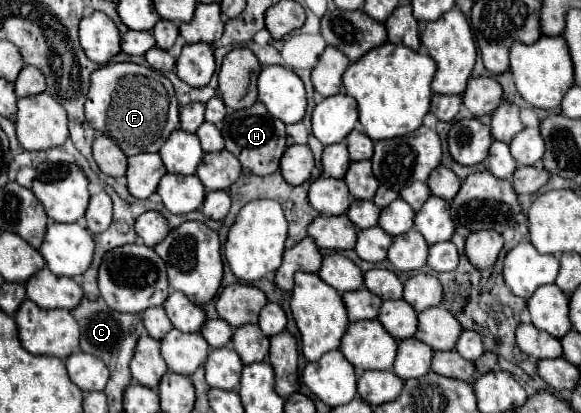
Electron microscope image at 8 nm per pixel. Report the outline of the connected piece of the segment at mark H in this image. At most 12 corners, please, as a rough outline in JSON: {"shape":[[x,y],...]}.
{"shape":[[263,103],[229,111],[225,149],[253,175],[279,169],[285,123]]}

